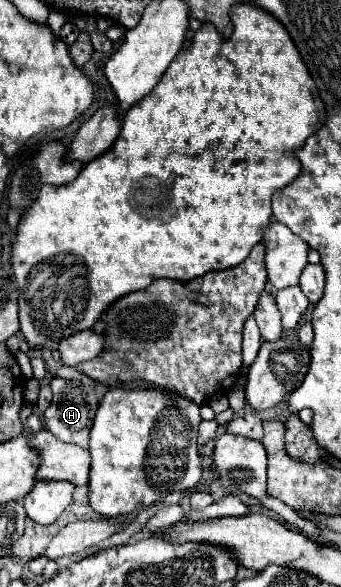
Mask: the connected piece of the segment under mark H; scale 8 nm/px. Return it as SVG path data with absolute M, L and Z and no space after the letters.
M52 378L50 388L54 398L50 408L44 412L44 428L50 430L62 442L72 442L82 448L88 448L88 434L100 402L98 392L94 390L94 386L86 386L78 380L62 380L62 378Z

